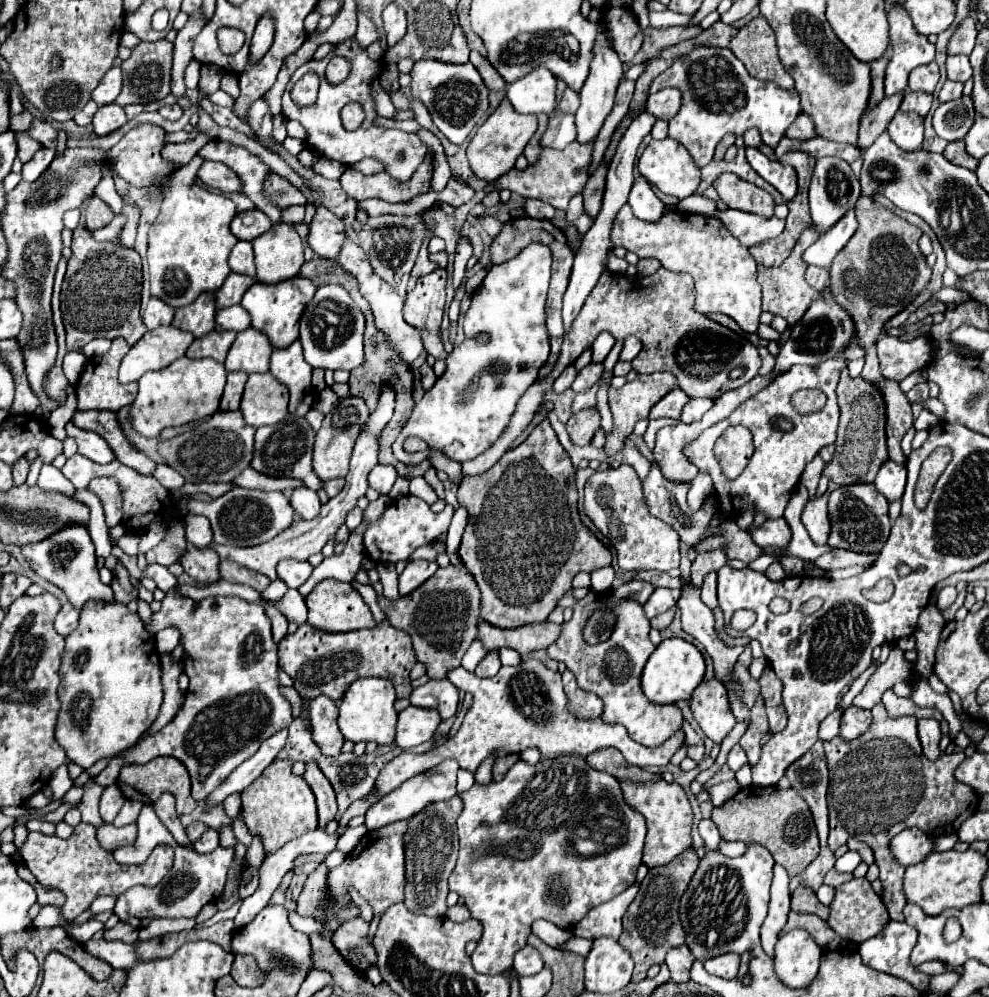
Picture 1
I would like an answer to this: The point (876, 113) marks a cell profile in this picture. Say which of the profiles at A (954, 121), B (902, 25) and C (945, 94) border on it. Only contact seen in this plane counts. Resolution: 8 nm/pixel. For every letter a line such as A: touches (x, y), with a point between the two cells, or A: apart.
A: apart
B: touches (894, 93)
C: apart

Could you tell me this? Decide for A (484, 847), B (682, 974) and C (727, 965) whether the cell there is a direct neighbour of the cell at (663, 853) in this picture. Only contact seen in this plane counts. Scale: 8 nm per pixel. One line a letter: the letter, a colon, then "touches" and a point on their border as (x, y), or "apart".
A: touches (640, 814)
B: apart
C: apart

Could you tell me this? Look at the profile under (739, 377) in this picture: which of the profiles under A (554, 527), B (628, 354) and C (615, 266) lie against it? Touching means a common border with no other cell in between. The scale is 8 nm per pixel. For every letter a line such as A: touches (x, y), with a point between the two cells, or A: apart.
A: touches (490, 467)
B: touches (638, 340)
C: touches (615, 272)

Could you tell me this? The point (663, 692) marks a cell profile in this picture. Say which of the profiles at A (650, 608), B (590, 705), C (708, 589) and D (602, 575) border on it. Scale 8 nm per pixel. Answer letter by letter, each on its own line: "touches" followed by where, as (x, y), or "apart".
A: apart
B: apart
C: apart
D: apart

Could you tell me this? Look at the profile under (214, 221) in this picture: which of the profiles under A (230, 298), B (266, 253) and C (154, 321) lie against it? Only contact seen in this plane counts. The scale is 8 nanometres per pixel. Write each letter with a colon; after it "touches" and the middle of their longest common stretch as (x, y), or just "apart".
A: touches (224, 281)
B: apart
C: touches (164, 302)

